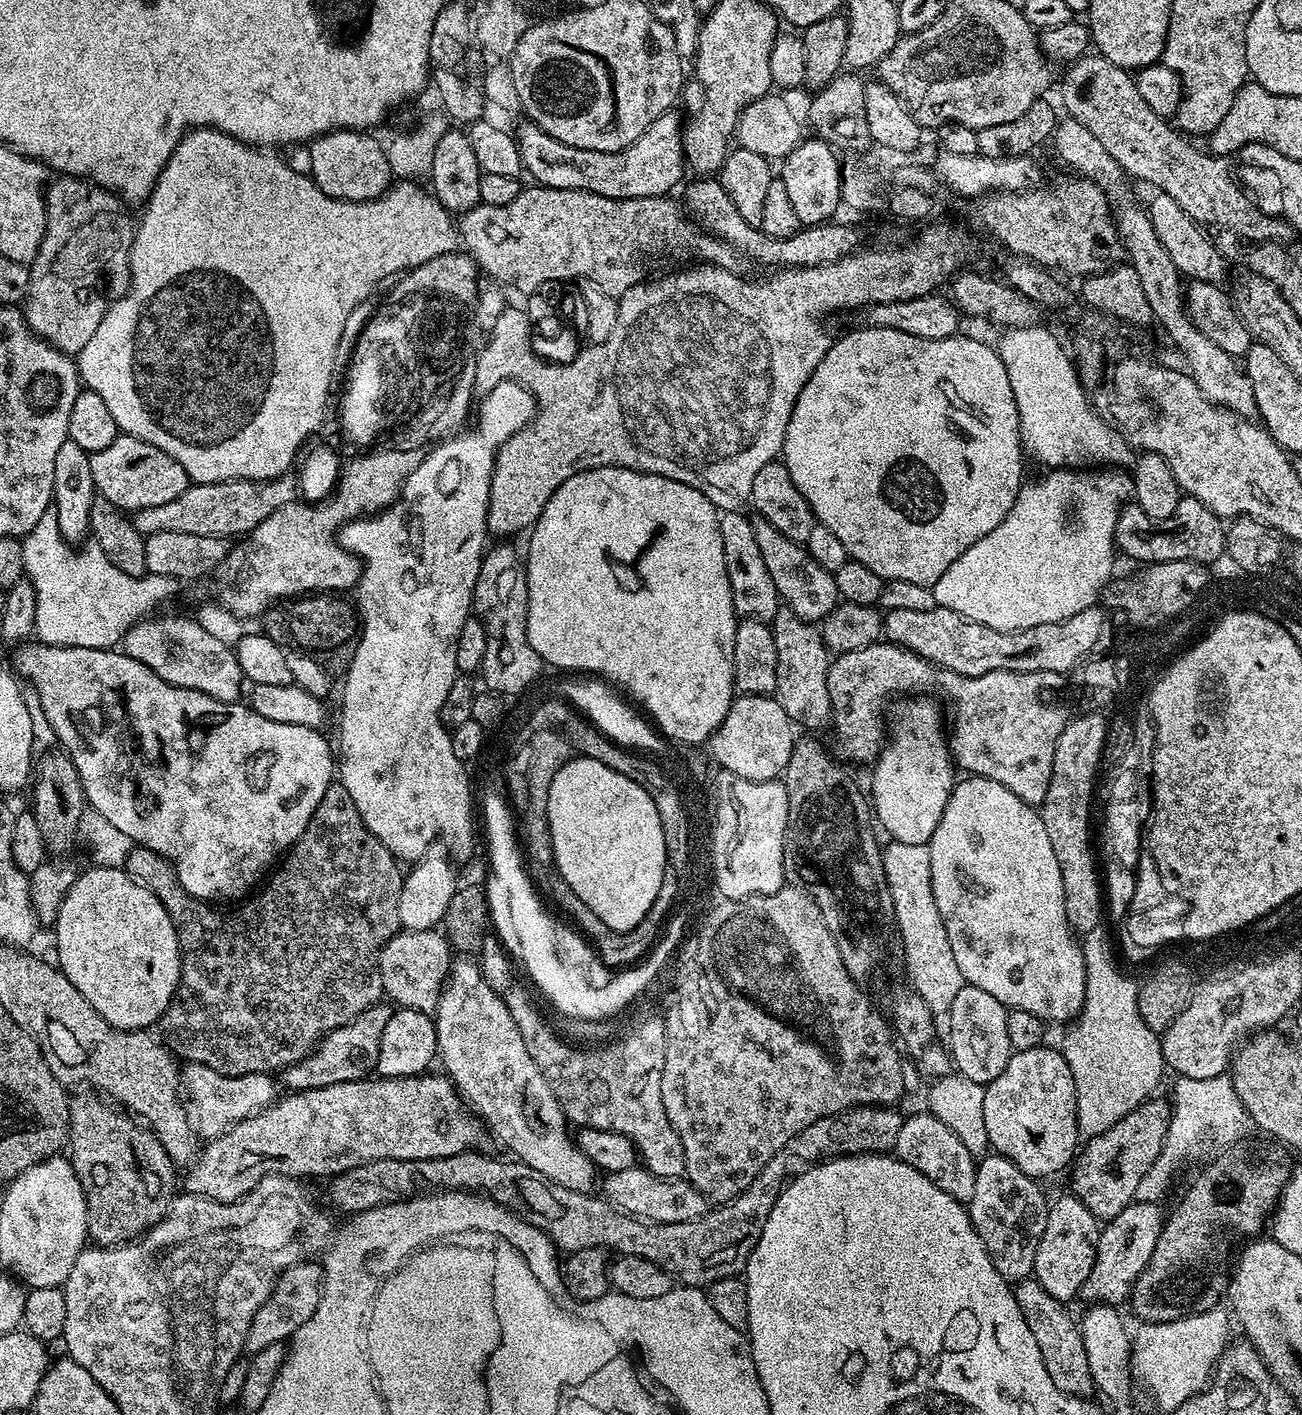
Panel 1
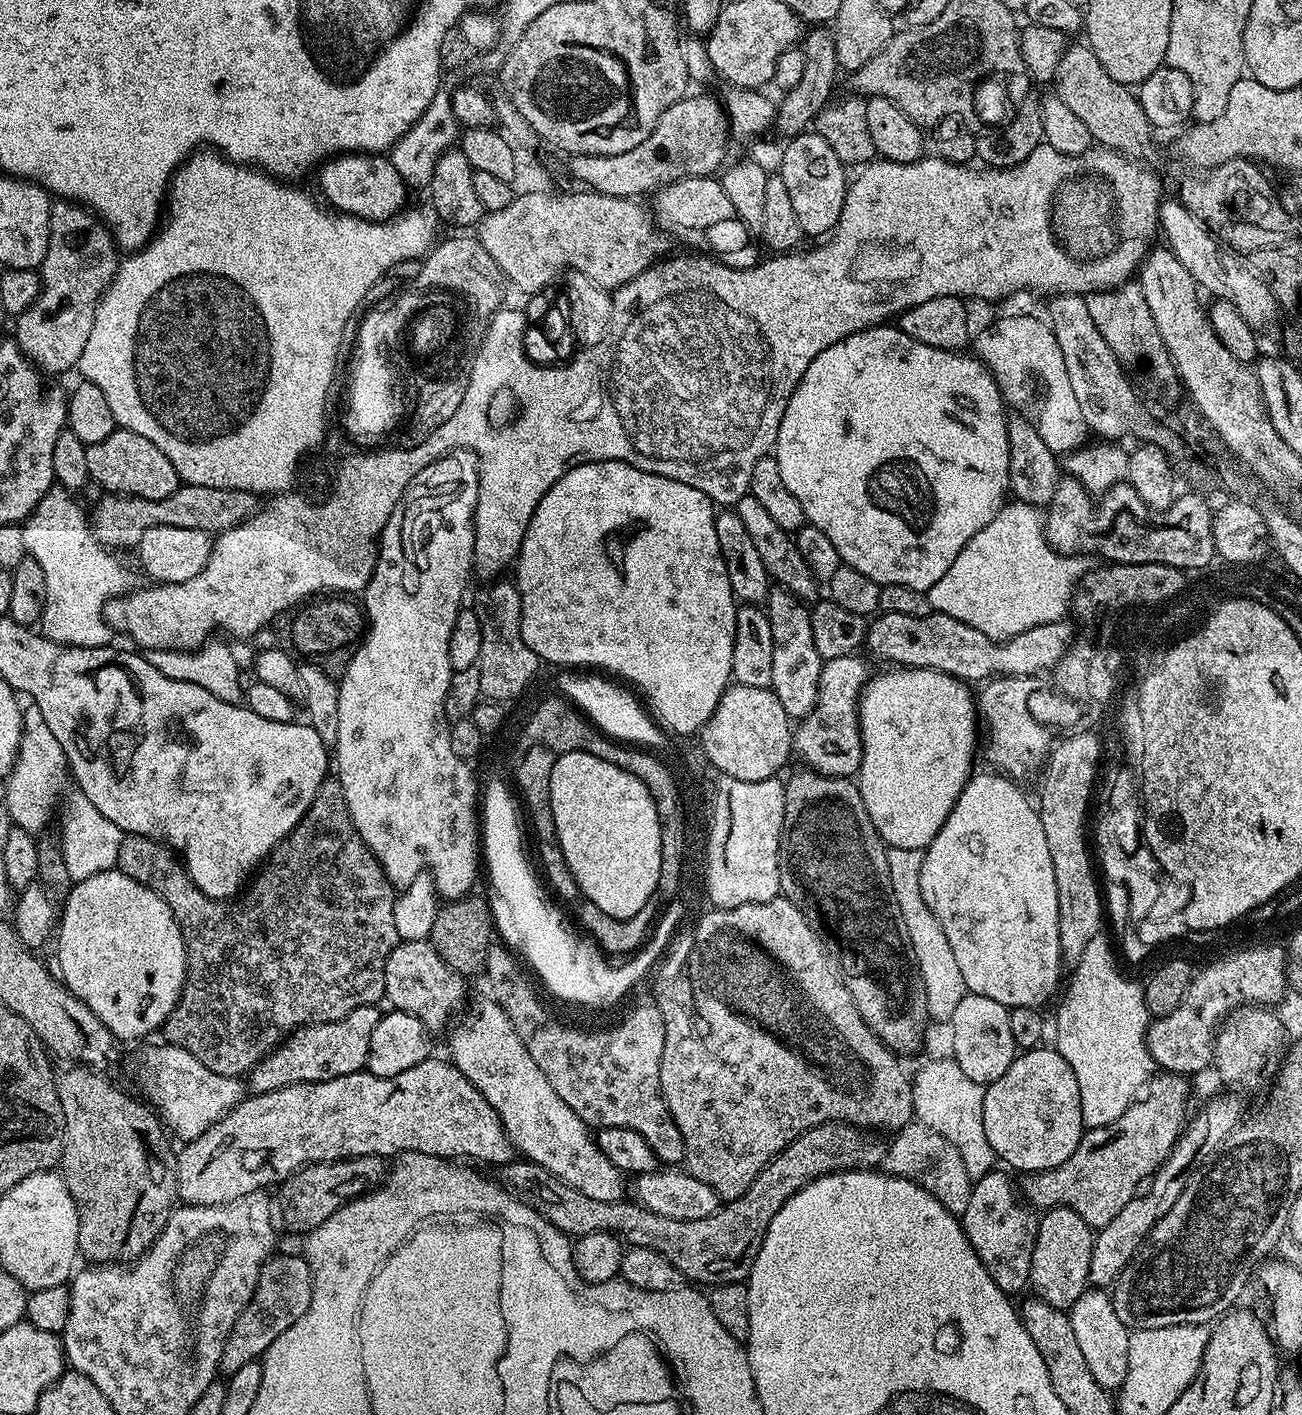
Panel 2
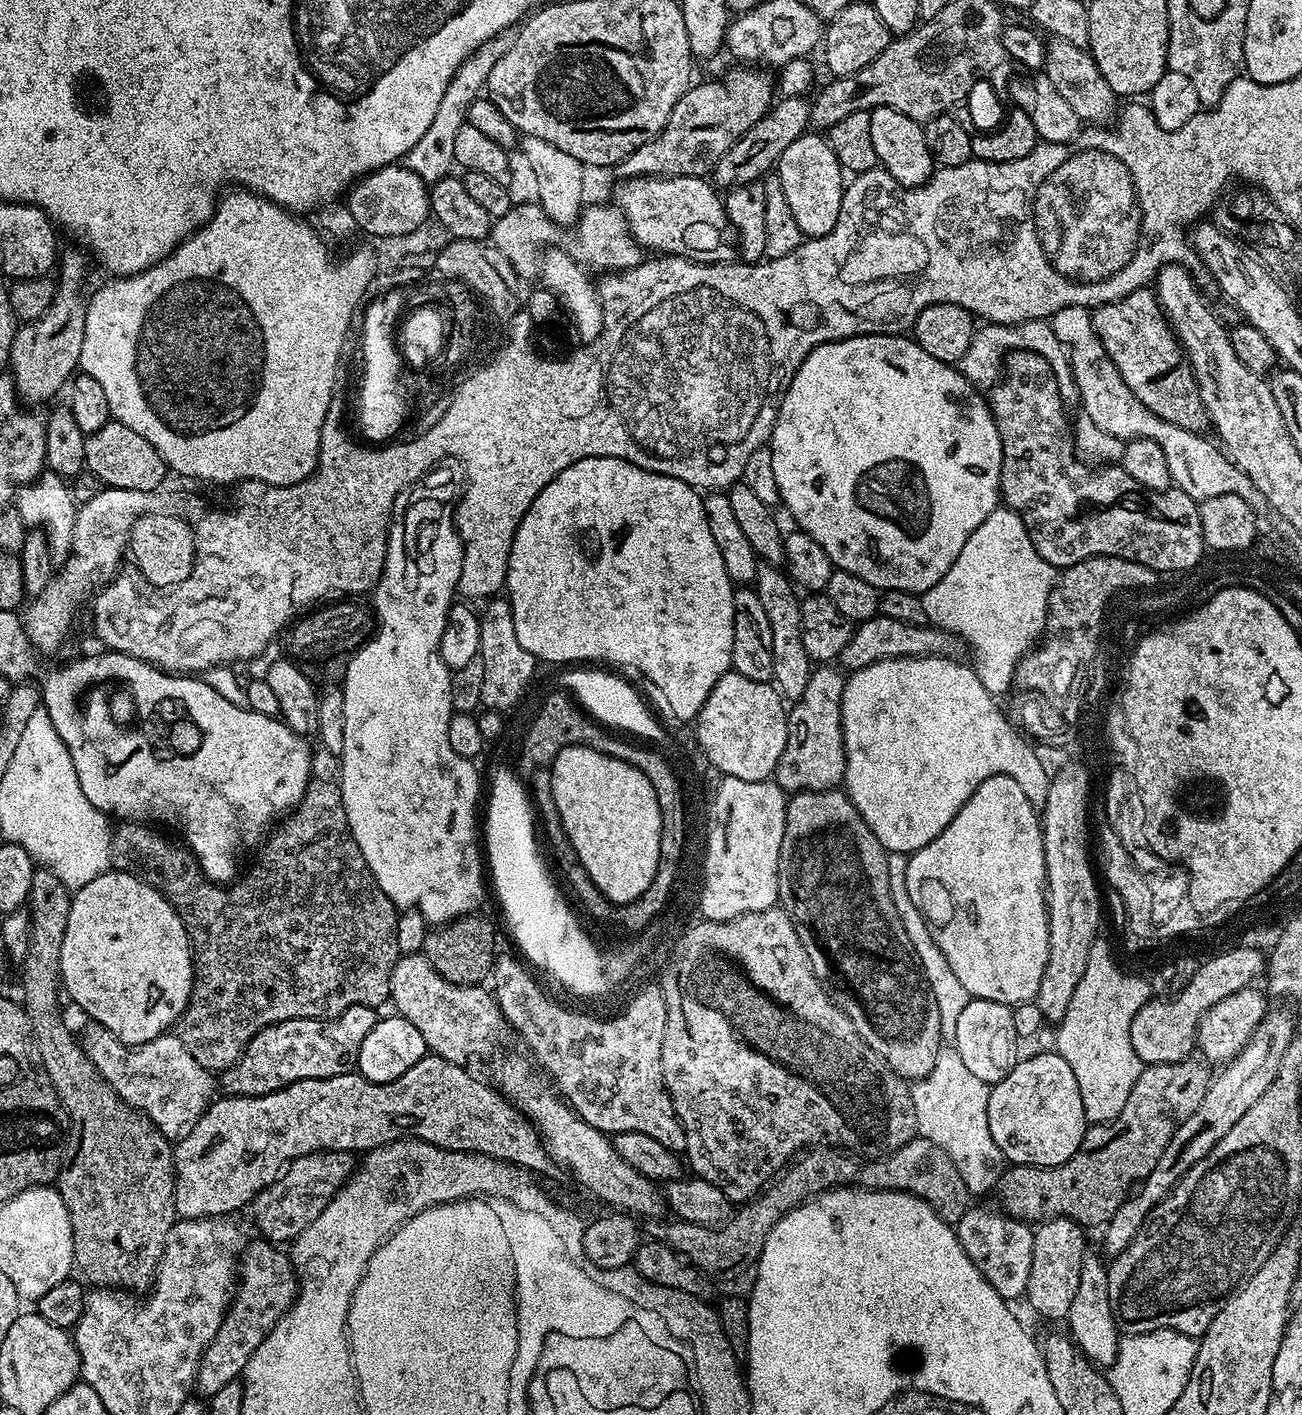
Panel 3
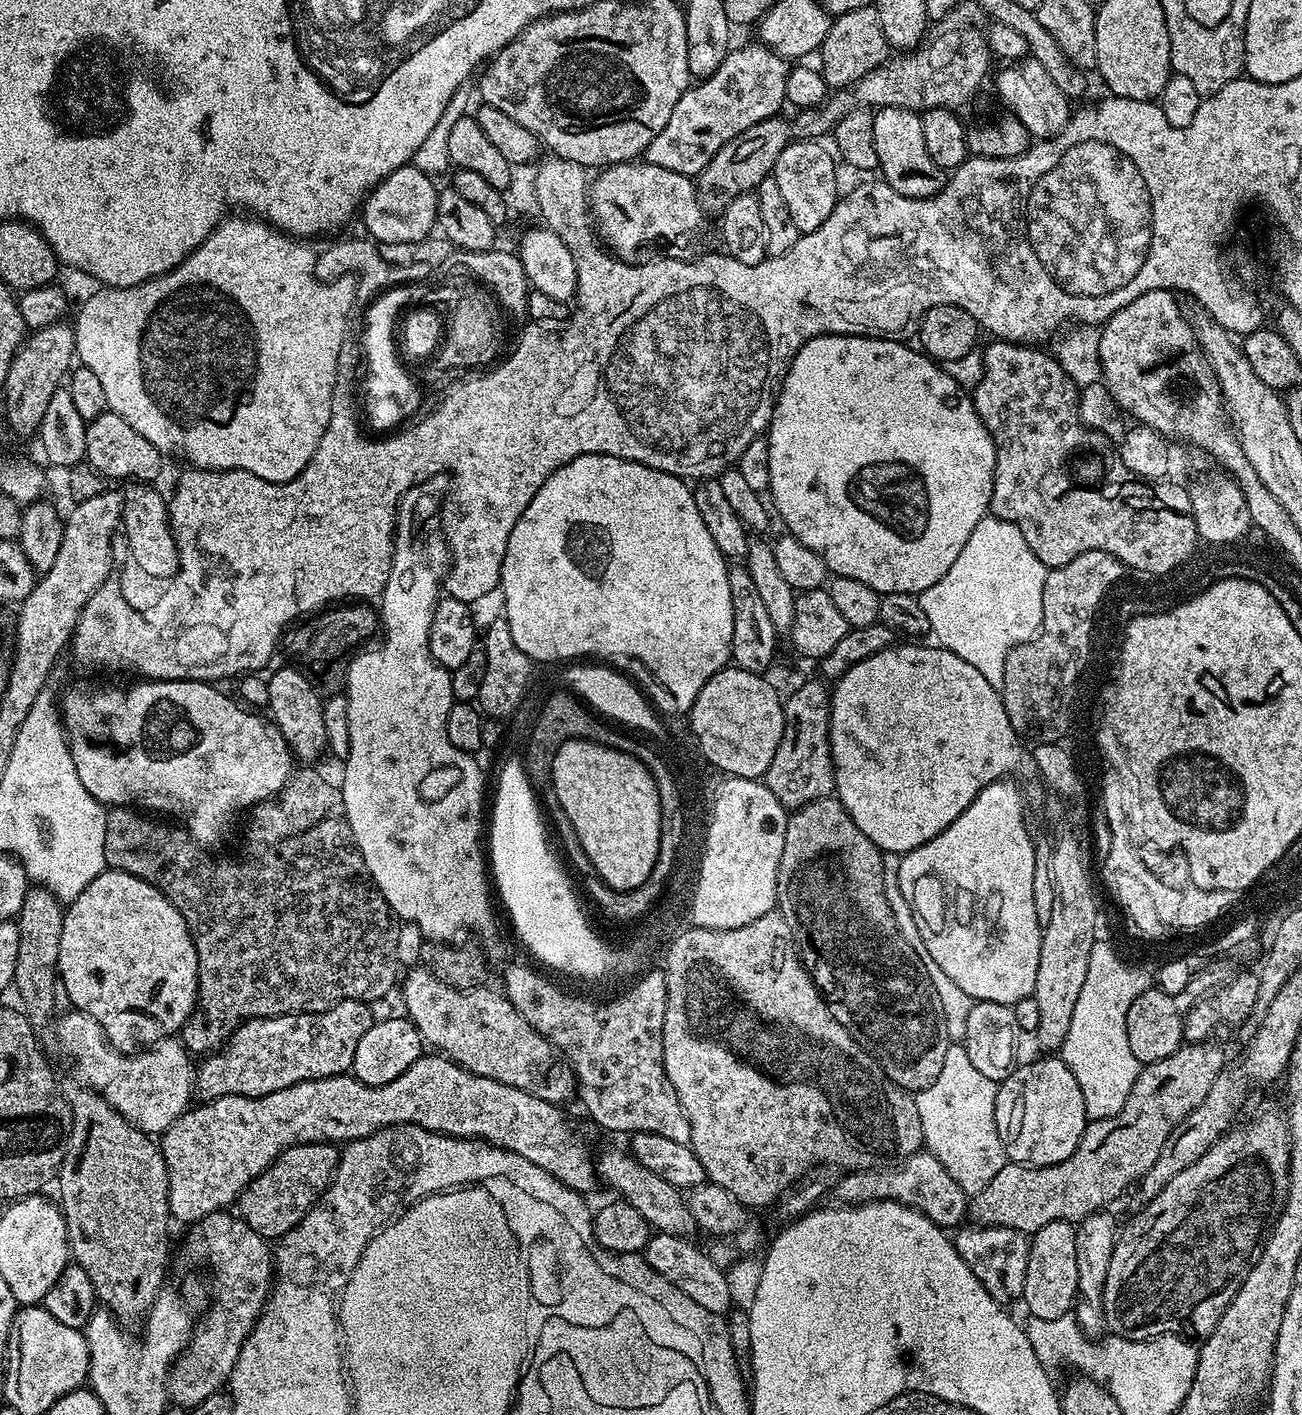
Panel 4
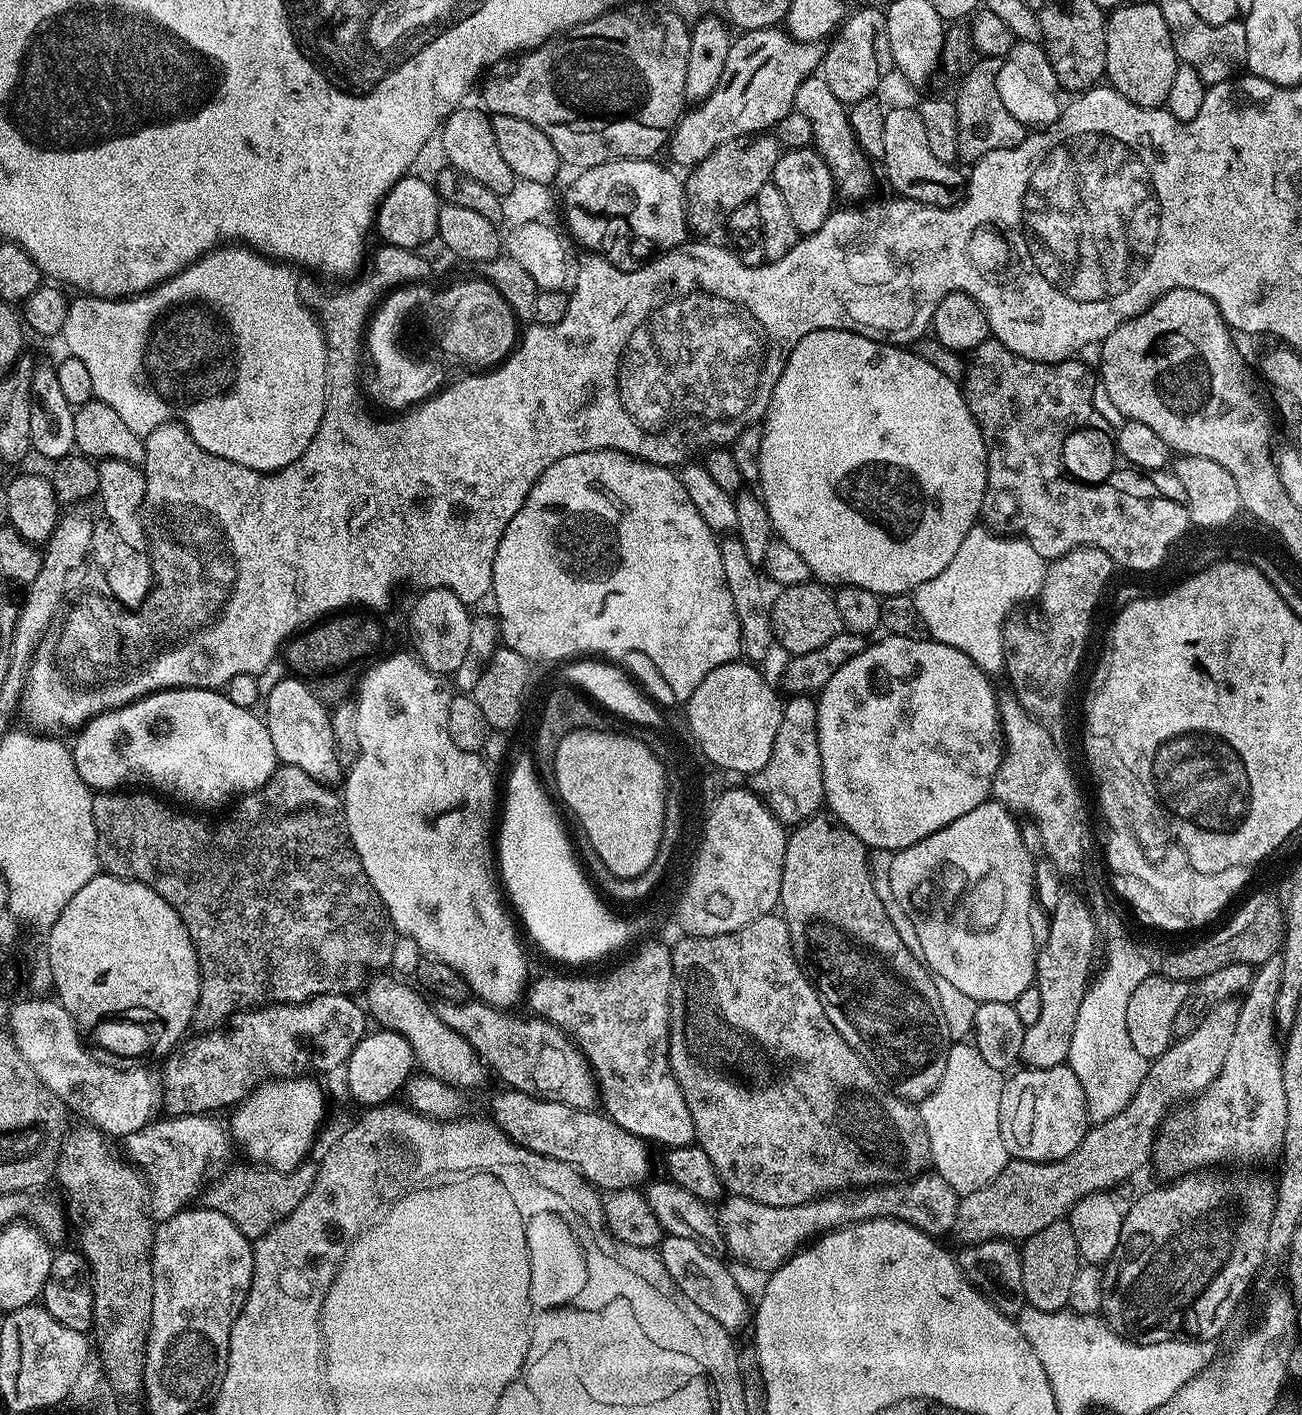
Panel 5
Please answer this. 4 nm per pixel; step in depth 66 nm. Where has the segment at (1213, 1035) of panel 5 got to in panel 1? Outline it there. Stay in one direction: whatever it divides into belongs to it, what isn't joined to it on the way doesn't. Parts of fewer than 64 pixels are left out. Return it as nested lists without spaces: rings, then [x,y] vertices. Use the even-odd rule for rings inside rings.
[[[1156,1099],[1145,1100],[1133,1112],[1114,1122],[1110,1130],[1087,1137],[1071,1165],[1071,1195],[1080,1199],[1082,1206],[1086,1206],[1086,1210],[1090,1210],[1090,1214],[1094,1214],[1101,1222],[1112,1220],[1122,1214],[1127,1204],[1133,1203],[1138,1182],[1154,1165],[1163,1148],[1172,1110],[1167,1099]]]

